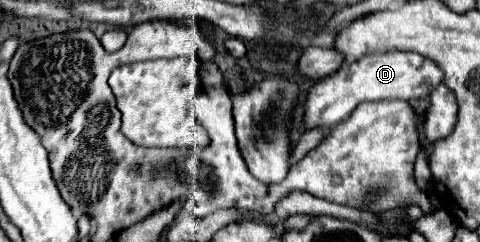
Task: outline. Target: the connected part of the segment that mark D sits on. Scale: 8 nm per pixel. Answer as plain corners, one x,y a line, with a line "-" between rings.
385,51
371,53
357,61
343,65
333,75
317,81
307,97
305,105
305,125
329,129
349,117
353,109
363,101
383,101
383,99
405,99
415,101
427,97
443,79
443,71
435,61
419,57
417,53
407,51

